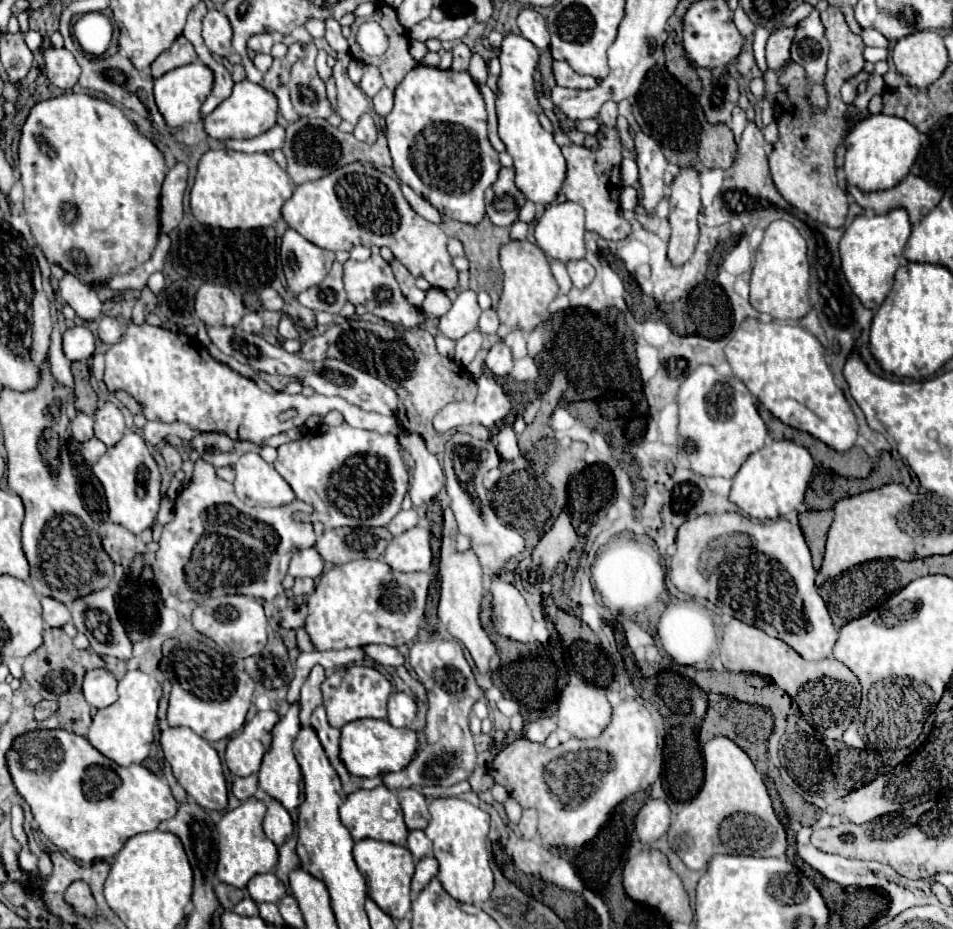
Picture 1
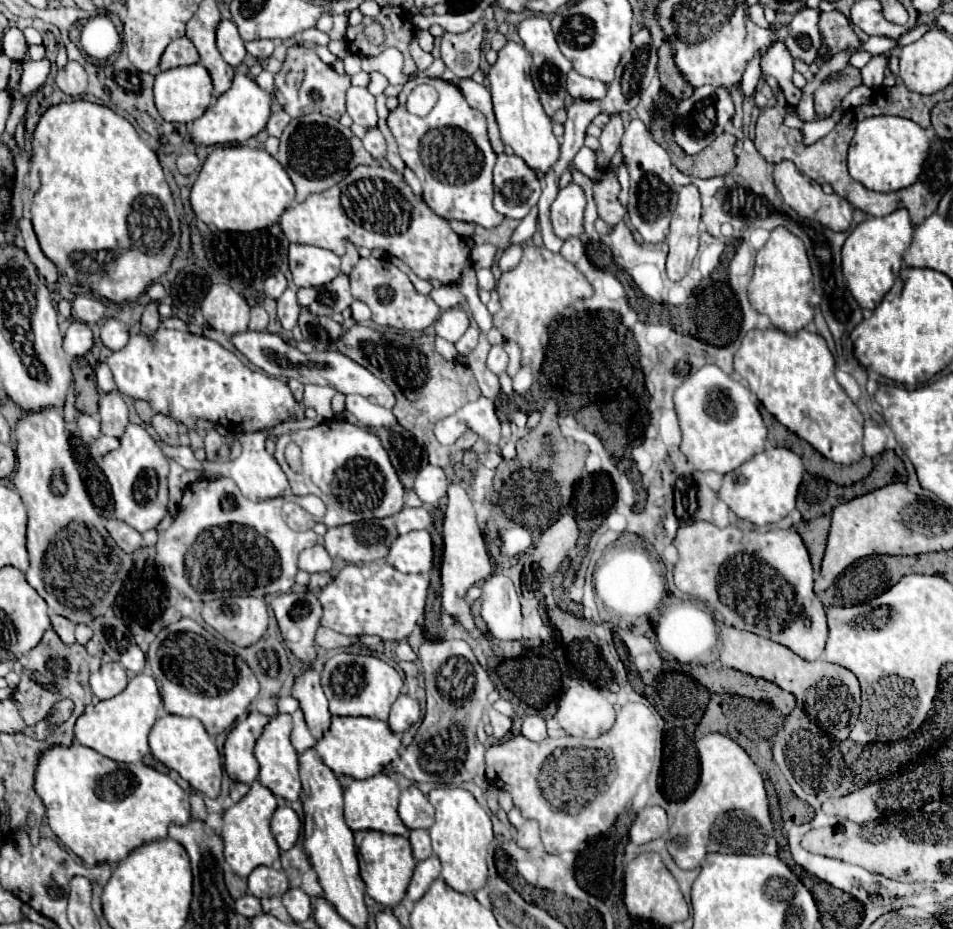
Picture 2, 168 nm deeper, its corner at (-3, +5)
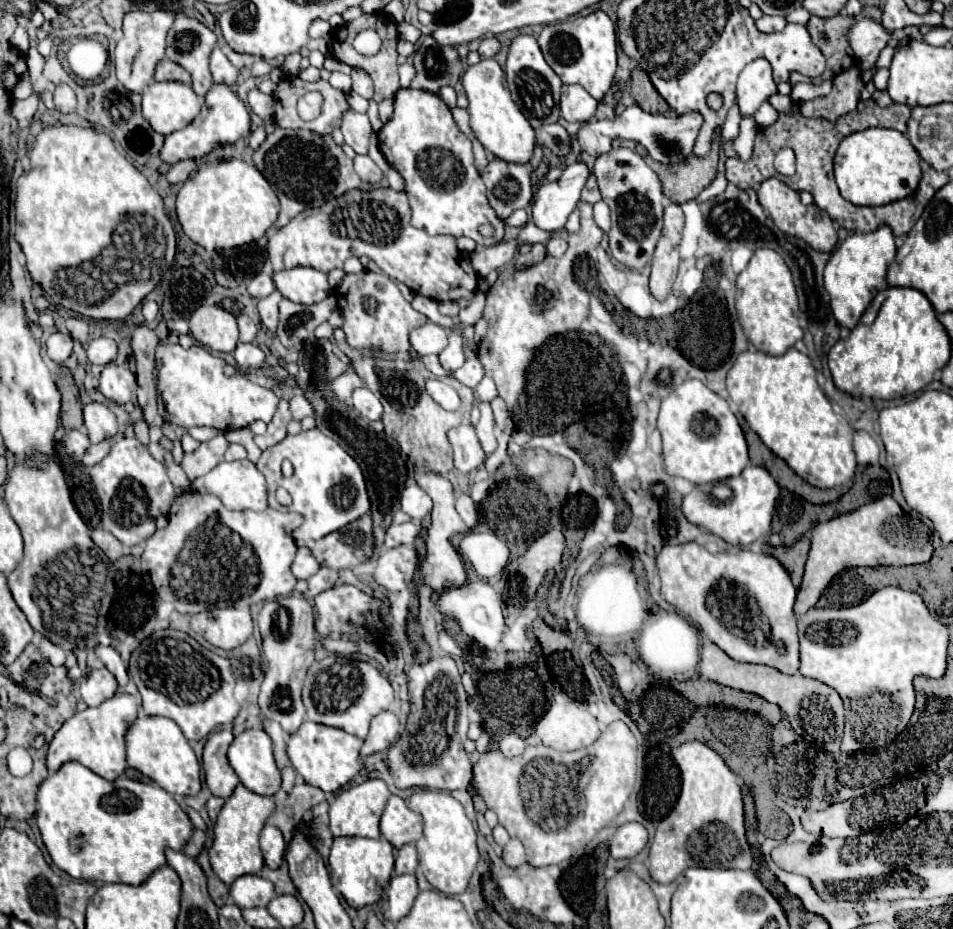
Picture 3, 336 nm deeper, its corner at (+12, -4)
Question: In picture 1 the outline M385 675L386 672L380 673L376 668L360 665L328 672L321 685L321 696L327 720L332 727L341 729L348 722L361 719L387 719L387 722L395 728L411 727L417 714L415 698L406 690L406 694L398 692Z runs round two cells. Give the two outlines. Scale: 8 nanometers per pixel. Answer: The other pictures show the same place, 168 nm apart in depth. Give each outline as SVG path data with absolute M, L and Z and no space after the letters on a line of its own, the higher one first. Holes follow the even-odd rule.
M351 665L328 672L327 678L321 685L323 706L327 713L327 720L333 728L361 719L387 719L387 705L395 686L388 682L386 672L380 673L370 666Z
M394 689L387 705L387 722L395 728L411 727L416 718L417 706L414 696L405 690Z

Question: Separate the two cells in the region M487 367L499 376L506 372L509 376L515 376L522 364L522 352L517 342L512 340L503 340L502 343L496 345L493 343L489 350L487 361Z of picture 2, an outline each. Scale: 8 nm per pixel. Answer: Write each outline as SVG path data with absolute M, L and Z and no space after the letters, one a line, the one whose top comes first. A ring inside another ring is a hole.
M503 340L502 341L505 352L509 357L509 364L506 369L506 373L509 376L515 376L522 364L522 352L520 351L520 346L517 342L512 342L512 340Z
M496 342L493 343L489 350L486 364L492 373L495 373L497 376L506 372L509 364L509 357L505 352L503 343L499 342L499 345L496 345Z

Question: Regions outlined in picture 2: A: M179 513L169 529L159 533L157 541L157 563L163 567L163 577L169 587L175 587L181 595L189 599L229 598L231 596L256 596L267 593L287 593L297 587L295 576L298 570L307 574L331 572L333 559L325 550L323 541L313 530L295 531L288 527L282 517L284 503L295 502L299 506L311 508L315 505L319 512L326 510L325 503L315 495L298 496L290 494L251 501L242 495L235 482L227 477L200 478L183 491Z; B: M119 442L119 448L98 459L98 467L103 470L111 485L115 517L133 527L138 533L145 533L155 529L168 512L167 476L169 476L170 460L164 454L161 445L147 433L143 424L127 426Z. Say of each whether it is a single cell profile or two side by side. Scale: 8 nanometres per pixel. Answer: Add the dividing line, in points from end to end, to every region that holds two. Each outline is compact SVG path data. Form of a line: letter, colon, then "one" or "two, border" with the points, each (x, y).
A: two, border (319, 540), (306, 547), (297, 556), (298, 569)
B: one

